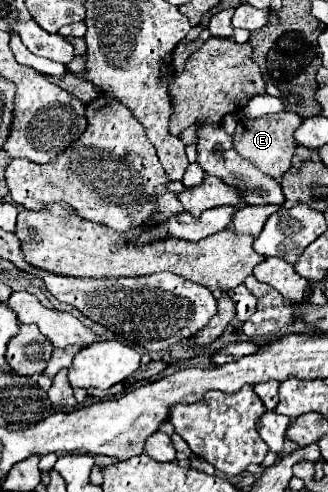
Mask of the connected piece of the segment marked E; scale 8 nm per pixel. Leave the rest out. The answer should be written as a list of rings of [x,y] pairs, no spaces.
[[[281,112],[281,114],[271,114],[253,120],[243,118],[239,120],[237,130],[233,134],[233,148],[241,158],[251,160],[263,174],[271,176],[273,180],[281,180],[291,166],[291,156],[295,150],[293,132],[301,126],[301,122],[303,118],[295,112]]]

